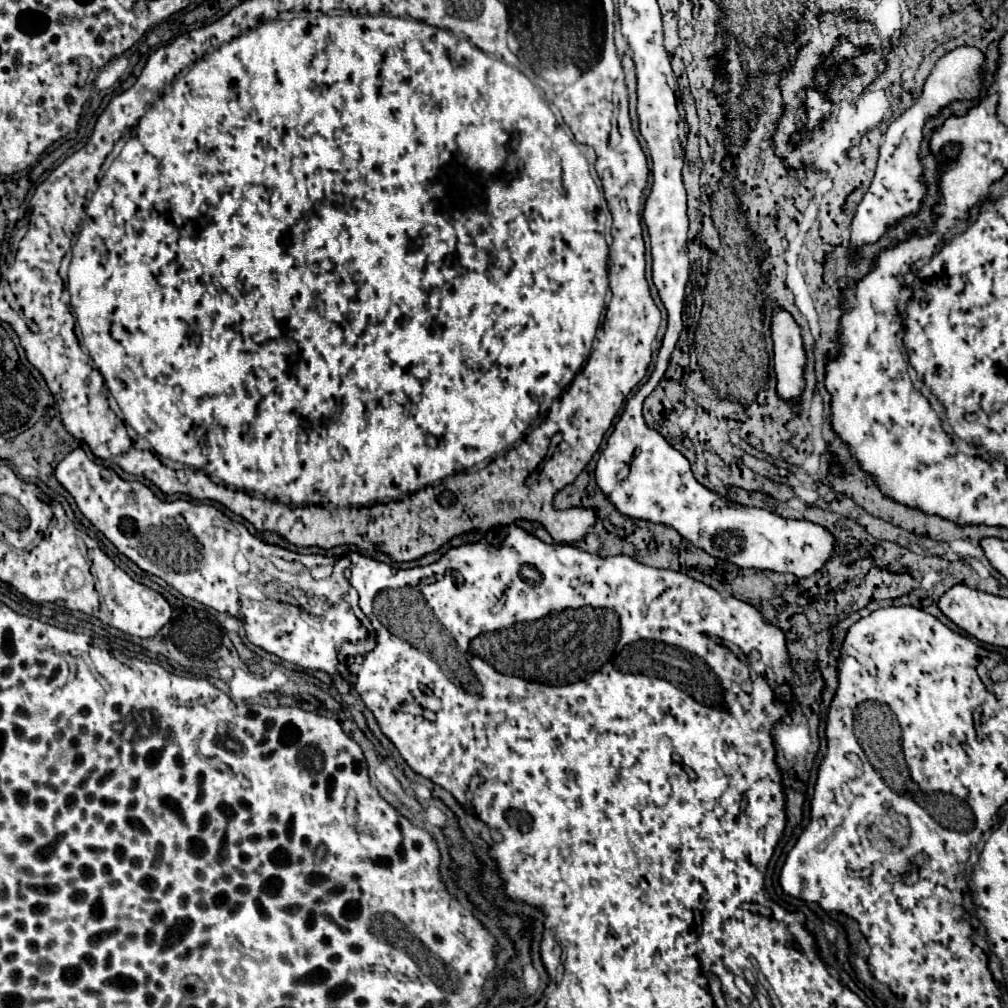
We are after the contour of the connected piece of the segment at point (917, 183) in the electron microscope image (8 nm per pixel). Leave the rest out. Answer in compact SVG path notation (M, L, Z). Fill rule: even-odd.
M960 46L950 50L936 62L934 70L926 78L920 98L898 120L890 124L884 136L884 144L880 146L880 160L874 182L852 220L850 248L856 250L868 244L876 244L890 226L898 224L902 218L918 214L918 210L922 208L922 198L926 194L926 184L922 180L922 162L918 158L924 122L938 116L948 104L956 100L976 98L982 86L982 64L984 54L974 46Z

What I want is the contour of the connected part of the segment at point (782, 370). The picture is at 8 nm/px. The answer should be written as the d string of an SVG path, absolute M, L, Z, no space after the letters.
M778 308L770 318L770 334L774 346L774 370L776 370L776 392L780 400L798 400L804 392L804 368L806 350L802 332L790 312Z

